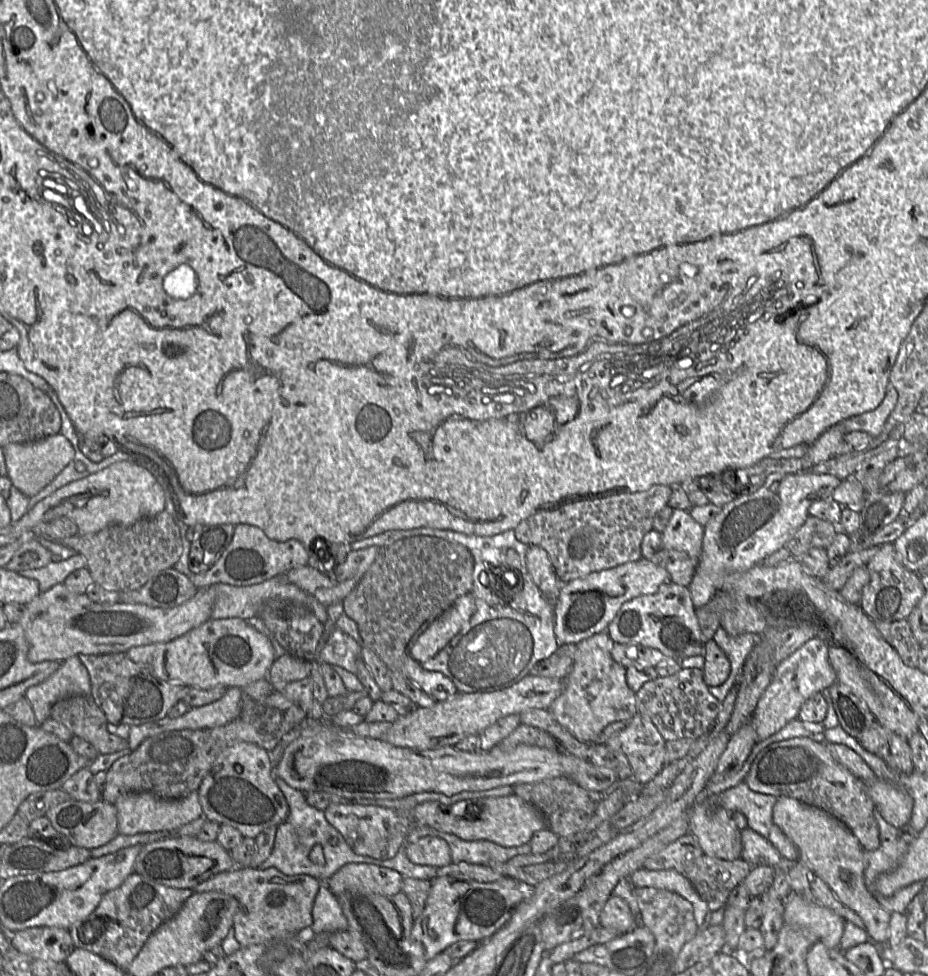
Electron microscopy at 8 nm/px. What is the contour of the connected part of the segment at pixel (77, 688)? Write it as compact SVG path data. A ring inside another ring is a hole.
M72 656L43 682L30 687L24 697L33 709L38 725L50 718L51 707L70 696L90 696L91 683L79 656Z

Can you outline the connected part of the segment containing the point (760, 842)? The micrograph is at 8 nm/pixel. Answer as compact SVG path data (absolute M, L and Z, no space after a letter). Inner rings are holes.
M750 828L741 830L742 853L741 858L751 866L770 865L773 867L782 864L782 856L775 846L762 835Z

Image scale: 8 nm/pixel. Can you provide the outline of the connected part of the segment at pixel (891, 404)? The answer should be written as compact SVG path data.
M889 384L885 397L877 408L843 420L837 425L840 425L846 433L864 431L872 437L877 437L882 433L888 417L897 404L897 400L897 390Z

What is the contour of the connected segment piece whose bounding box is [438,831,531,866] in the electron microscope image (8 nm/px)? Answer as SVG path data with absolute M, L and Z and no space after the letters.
M438 831L438 837L448 843L452 863L466 862L488 866L506 862L517 855L531 853L531 845L528 843L516 847L503 847L488 840L465 841L441 831Z

